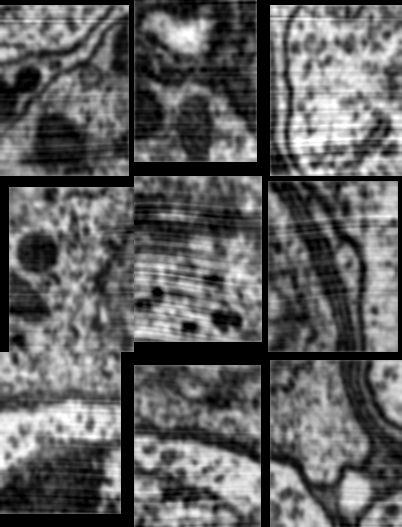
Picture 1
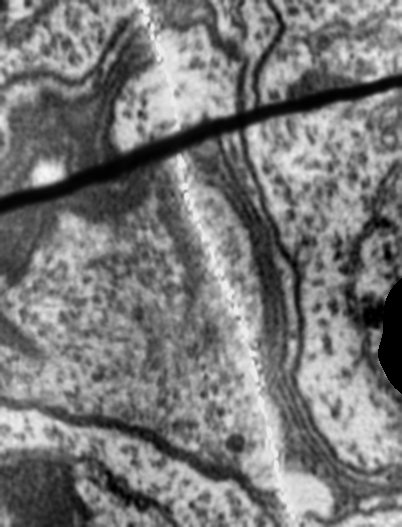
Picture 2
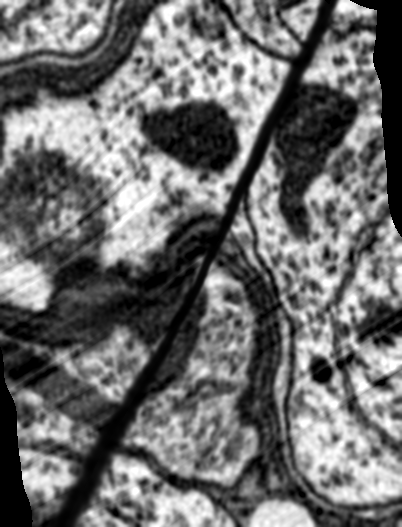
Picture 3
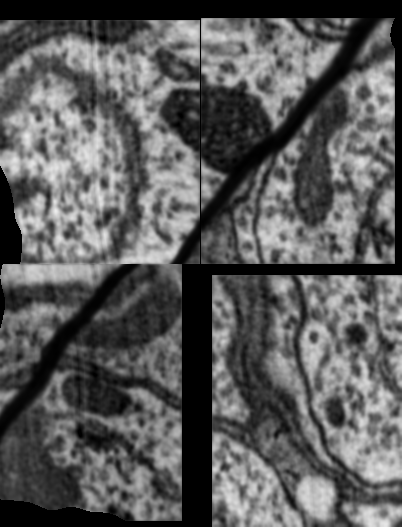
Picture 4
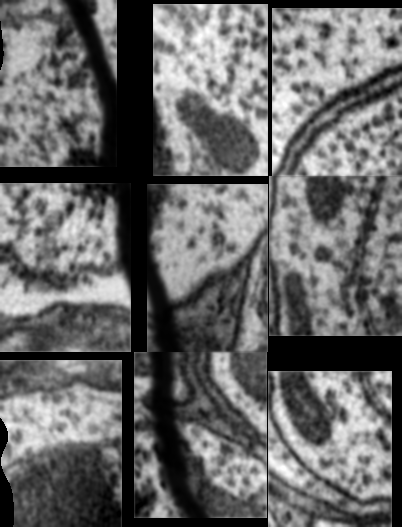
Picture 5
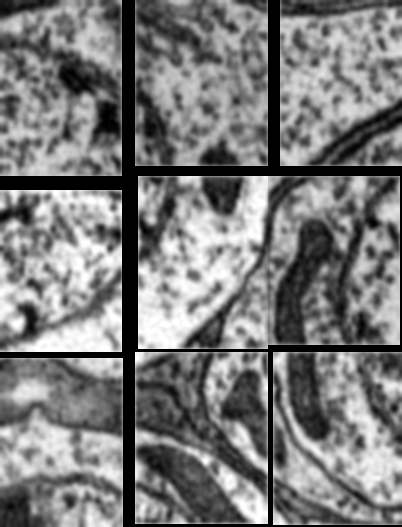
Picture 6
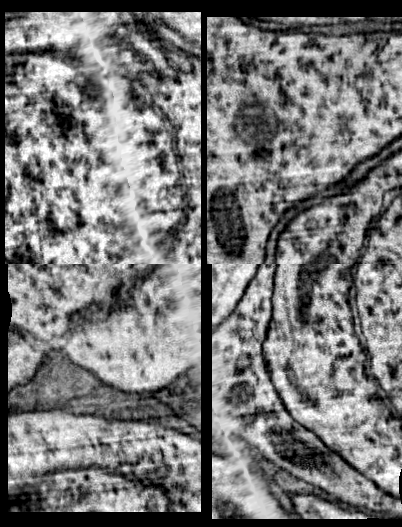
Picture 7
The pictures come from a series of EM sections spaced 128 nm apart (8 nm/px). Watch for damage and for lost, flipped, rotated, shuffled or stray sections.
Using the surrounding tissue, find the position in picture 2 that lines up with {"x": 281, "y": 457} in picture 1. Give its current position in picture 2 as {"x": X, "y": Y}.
{"x": 222, "y": 476}

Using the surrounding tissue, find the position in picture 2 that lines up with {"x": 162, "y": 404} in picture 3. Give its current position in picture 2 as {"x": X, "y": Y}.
{"x": 188, "y": 384}

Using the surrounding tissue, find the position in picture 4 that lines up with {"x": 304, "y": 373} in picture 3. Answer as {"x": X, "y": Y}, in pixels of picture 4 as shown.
{"x": 336, "y": 338}

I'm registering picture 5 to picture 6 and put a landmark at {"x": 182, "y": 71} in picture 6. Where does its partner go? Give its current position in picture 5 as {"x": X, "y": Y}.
{"x": 195, "y": 63}

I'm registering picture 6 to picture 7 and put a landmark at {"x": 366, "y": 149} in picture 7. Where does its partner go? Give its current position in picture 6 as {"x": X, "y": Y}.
{"x": 376, "y": 132}

